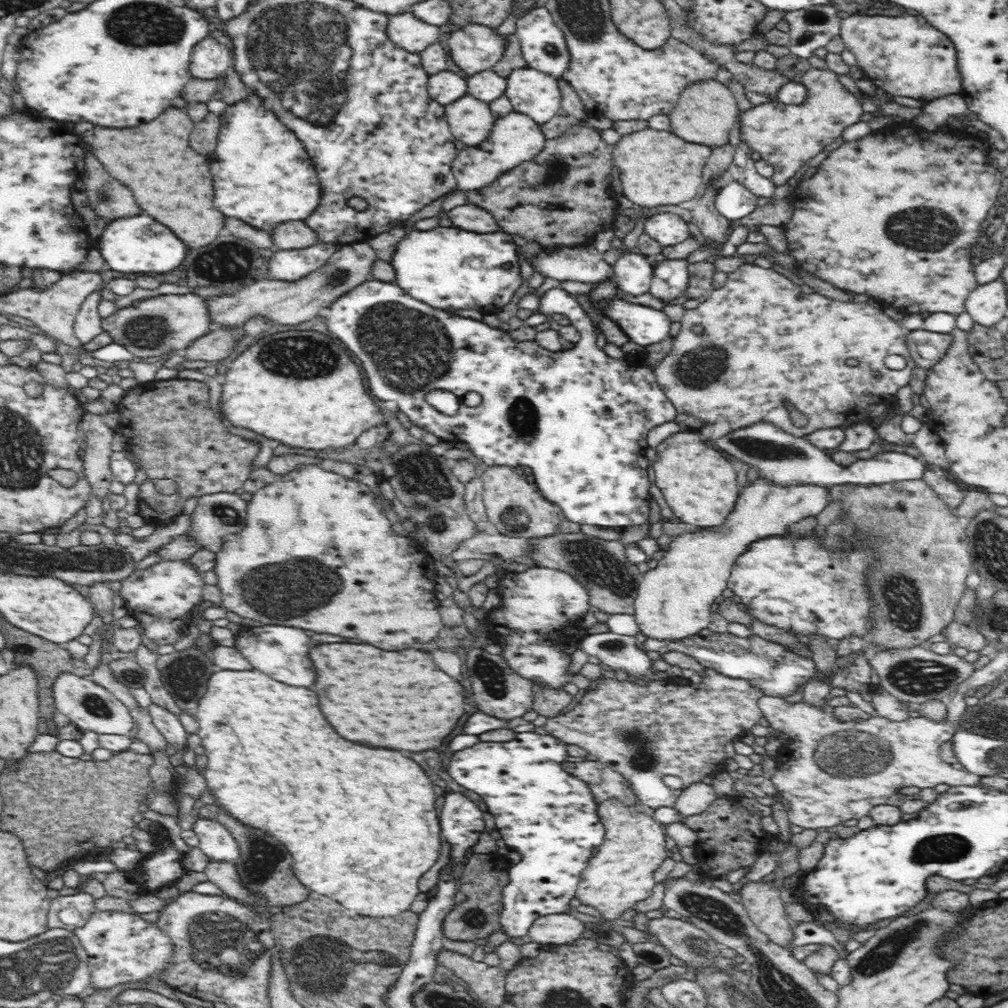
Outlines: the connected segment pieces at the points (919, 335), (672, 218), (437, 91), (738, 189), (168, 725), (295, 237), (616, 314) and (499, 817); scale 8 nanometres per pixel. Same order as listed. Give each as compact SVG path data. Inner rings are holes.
M921 329L909 332L906 345L915 366L930 370L944 358L943 354L946 354L952 340L949 335Z
M657 213L644 221L644 233L663 247L674 246L690 237L688 223L672 213Z
M442 71L429 75L430 99L441 103L442 106L450 104L466 95L466 80L452 71Z
M728 179L716 194L716 209L729 221L736 221L756 210L759 197L743 184Z
M152 703L147 708L149 715L152 717L154 726L164 735L164 738L169 742L178 752L177 759L185 748L188 748L186 737L188 733L182 726L178 716L172 714L168 709L154 705Z
M283 222L276 226L271 238L279 250L303 249L318 243L316 233L305 222Z
M614 300L606 310L606 316L612 318L630 336L630 340L640 346L650 346L669 337L671 321L666 314L654 308Z
M524 727L524 730L516 730L515 739L508 742L489 742L484 743L480 741L476 746L471 746L470 748L465 748L460 750L460 752L454 752L454 756L450 758L450 764L448 765L448 774L452 779L456 780L456 783L476 794L482 796L484 803L488 805L487 811L496 818L496 828L504 842L507 845L507 850L518 851L520 853L521 861L519 863L510 864L507 866L507 883L500 890L500 901L502 901L502 912L500 915L500 924L502 929L510 938L522 938L522 936L527 935L528 928L542 916L552 915L552 914L569 914L573 908L570 906L570 900L575 897L576 891L578 890L578 883L582 871L587 867L587 862L592 857L592 850L602 844L605 841L606 833L605 826L602 824L602 820L598 817L598 803L594 799L590 788L582 779L574 777L569 774L568 771L564 769L564 760L568 758L568 753L566 752L566 743L559 740L552 735L536 732Z

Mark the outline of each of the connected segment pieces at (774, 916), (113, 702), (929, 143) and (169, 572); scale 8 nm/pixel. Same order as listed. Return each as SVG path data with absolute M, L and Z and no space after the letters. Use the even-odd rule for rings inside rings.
M772 877L763 878L761 881L748 881L744 883L740 890L740 900L746 907L747 914L752 922L757 927L759 933L770 938L770 941L776 945L782 946L784 949L790 949L788 944L794 938L793 930L790 929L790 924L786 920L785 905L780 897L780 890L776 887Z
M62 671L54 680L51 687L51 696L54 697L55 708L66 718L73 722L81 731L89 730L96 734L128 735L134 728L134 719L128 711L128 707L120 702L109 690L106 690L94 681L84 680L81 675L72 671Z
M908 122L907 124L896 124L890 125L887 129L879 132L872 132L869 135L858 139L857 141L846 141L843 145L840 145L837 149L829 148L829 154L827 159L824 159L819 167L816 169L816 173L810 178L802 178L802 180L797 184L796 188L793 189L791 195L788 196L788 201L790 202L792 209L792 216L788 222L786 222L786 240L787 240L787 251L788 254L792 255L797 261L797 268L800 266L802 270L806 272L812 272L814 276L830 282L835 288L844 288L844 290L852 290L854 294L866 294L870 296L876 296L878 300L884 301L886 304L890 305L891 308L897 310L898 308L904 308L906 312L910 314L918 314L918 312L946 312L947 314L952 314L958 317L960 314L965 312L965 300L972 293L972 290L978 286L976 279L974 278L974 264L970 262L970 248L976 246L980 240L980 228L982 228L982 222L986 220L988 216L988 210L990 210L994 204L996 204L998 199L998 192L1000 192L1000 181L1002 180L1002 175L1000 170L992 165L988 161L989 147L985 139L976 135L962 134L961 132L952 131L940 132L932 131L927 128L922 128L917 126L913 122Z
M163 559L146 569L135 570L129 578L123 580L120 596L124 599L128 612L134 615L138 624L143 627L146 638L162 646L180 640L191 621L192 608L203 600L204 585L202 573L187 559Z

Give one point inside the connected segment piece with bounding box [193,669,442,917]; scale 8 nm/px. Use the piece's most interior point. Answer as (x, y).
(361, 825)

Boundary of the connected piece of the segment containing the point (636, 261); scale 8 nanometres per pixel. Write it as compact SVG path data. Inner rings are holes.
M624 253L613 264L615 286L630 296L640 296L649 292L653 281L654 266L646 255Z

